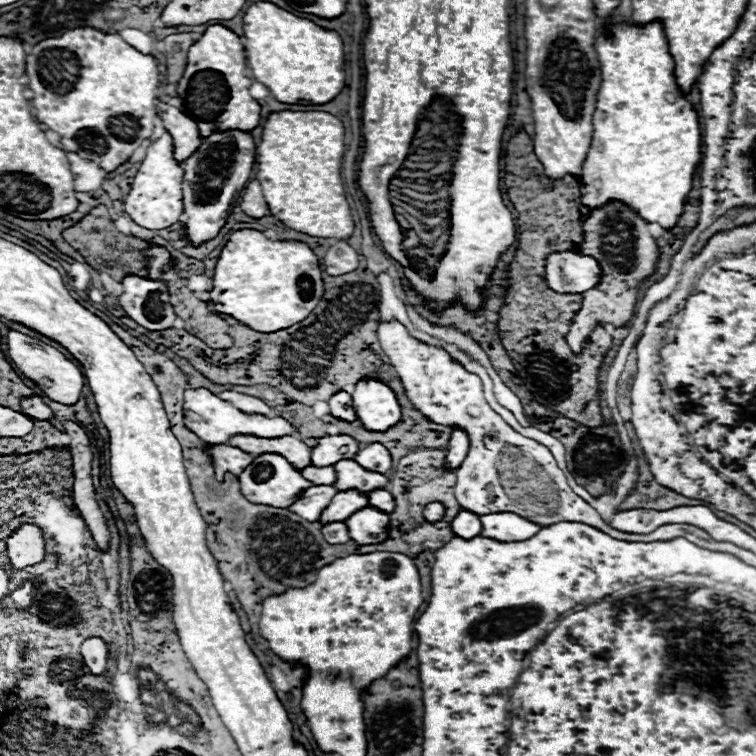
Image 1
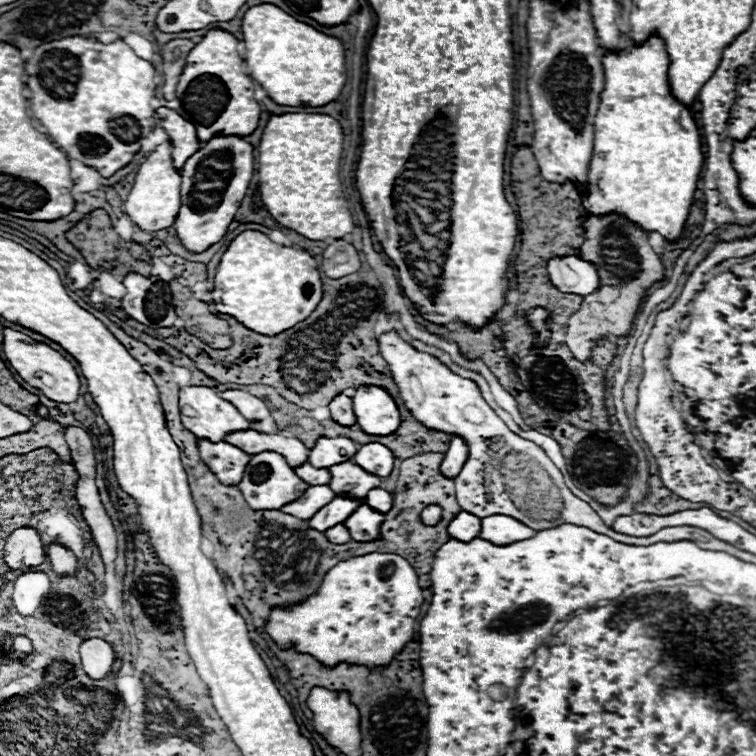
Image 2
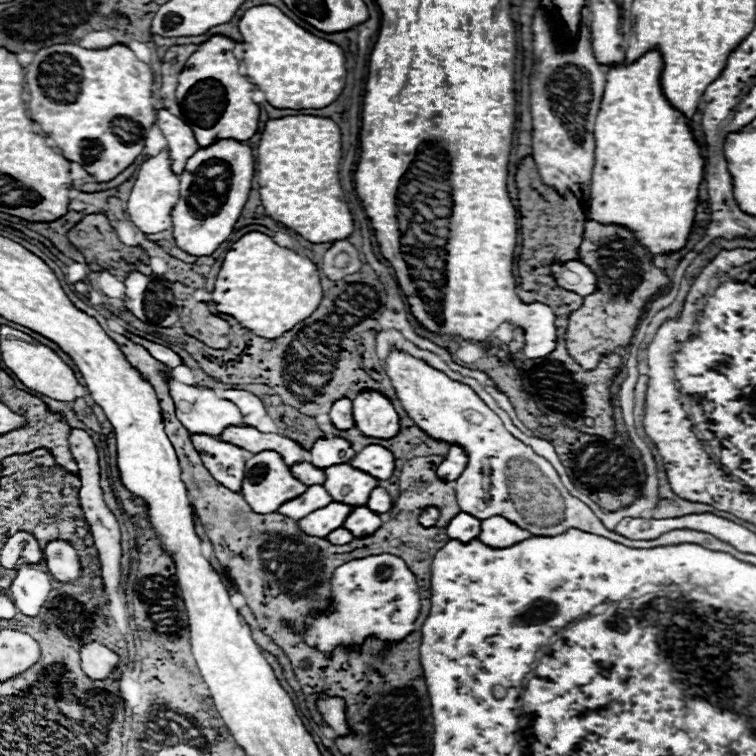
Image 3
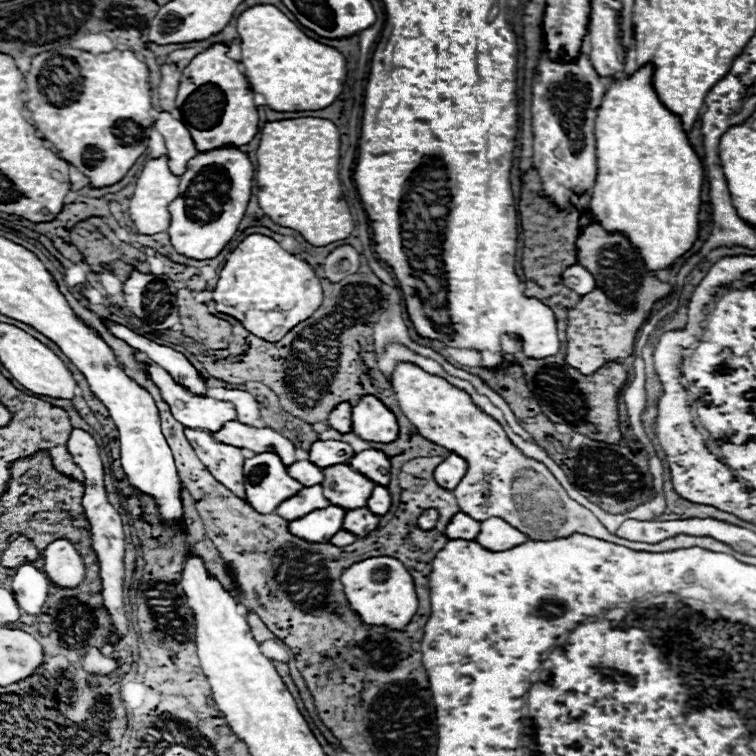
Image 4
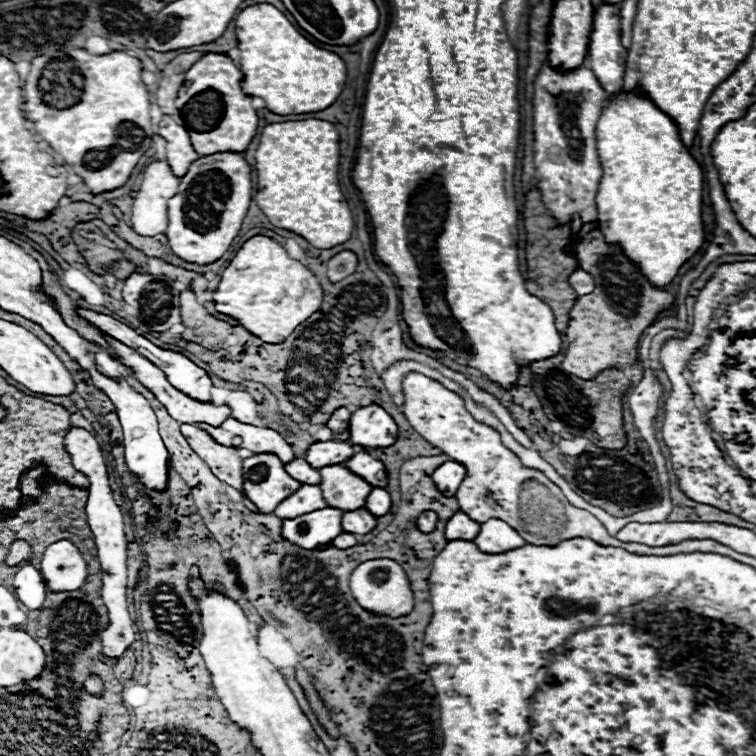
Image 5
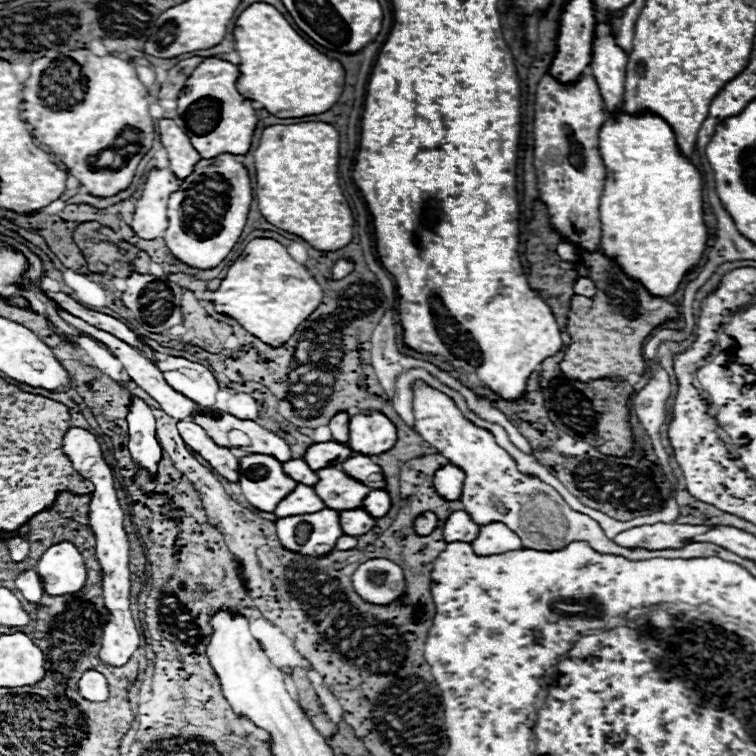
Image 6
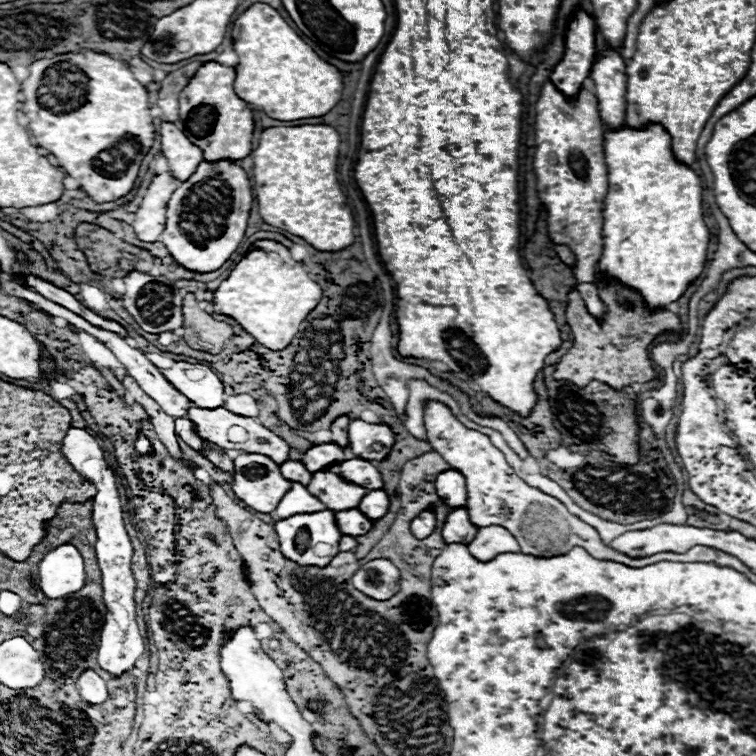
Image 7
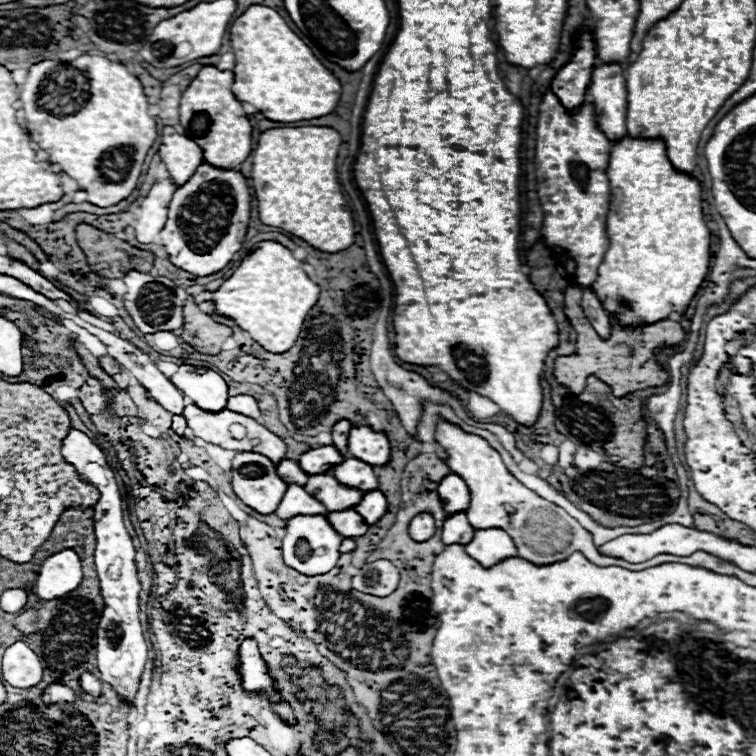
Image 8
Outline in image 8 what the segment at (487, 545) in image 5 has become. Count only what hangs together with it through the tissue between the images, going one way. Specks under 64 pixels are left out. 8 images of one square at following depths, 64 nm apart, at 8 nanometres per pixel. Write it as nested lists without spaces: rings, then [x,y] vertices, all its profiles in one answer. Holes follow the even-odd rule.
[[[488,528],[488,530],[476,530],[472,542],[466,544],[466,552],[488,568],[506,556],[516,556],[518,550],[510,540],[508,532],[504,532],[502,528]]]

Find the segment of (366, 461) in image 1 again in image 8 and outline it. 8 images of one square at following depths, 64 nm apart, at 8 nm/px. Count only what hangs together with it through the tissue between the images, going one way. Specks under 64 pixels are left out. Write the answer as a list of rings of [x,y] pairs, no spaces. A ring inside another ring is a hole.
[[[358,458],[344,460],[332,470],[332,474],[340,484],[346,484],[350,488],[358,488],[364,492],[378,488],[378,478],[374,476],[374,468]]]

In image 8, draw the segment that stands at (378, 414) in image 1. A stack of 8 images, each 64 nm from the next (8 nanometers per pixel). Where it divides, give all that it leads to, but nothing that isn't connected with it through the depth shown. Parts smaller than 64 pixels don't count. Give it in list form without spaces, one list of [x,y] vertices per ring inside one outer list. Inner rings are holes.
[[[352,426],[348,452],[370,466],[384,466],[390,460],[390,440],[384,432],[374,432],[370,426]]]

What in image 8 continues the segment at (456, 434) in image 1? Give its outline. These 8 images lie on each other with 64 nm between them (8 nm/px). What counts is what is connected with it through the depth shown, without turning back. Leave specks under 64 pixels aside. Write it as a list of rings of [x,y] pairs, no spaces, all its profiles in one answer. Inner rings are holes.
[[[448,474],[438,484],[438,496],[444,504],[444,510],[448,514],[468,510],[470,506],[470,492],[466,482],[458,474]]]

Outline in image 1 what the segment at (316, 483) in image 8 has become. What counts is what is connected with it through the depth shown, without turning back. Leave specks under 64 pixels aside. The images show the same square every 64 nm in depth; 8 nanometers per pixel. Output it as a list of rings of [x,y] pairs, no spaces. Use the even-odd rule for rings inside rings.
[[[340,460],[338,464],[334,464],[334,470],[338,474],[336,484],[334,484],[338,490],[354,488],[354,490],[368,494],[372,490],[386,488],[390,484],[386,474],[364,470],[356,460]]]

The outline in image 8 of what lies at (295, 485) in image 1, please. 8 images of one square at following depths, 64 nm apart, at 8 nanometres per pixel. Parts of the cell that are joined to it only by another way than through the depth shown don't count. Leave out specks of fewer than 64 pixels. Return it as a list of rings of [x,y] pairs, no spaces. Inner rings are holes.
[[[238,452],[232,458],[234,494],[260,514],[272,514],[284,492],[286,482],[276,474],[276,464],[258,452]]]

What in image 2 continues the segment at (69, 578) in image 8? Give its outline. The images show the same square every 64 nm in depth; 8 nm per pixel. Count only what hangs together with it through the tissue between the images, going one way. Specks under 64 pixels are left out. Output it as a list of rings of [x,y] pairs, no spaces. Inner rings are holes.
[[[52,544],[52,546],[46,550],[46,556],[50,558],[52,568],[54,568],[58,574],[74,574],[76,568],[78,568],[76,556],[74,556],[70,550],[66,550],[64,546]]]

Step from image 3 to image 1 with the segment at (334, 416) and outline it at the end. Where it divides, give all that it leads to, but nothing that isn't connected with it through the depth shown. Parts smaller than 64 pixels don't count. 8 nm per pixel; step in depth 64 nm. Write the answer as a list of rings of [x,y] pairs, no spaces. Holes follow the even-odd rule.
[[[344,390],[342,392],[336,392],[328,400],[328,404],[330,404],[330,414],[332,416],[336,416],[340,420],[348,420],[348,422],[356,420],[356,412],[352,408],[352,398],[350,398],[348,392],[344,392]]]

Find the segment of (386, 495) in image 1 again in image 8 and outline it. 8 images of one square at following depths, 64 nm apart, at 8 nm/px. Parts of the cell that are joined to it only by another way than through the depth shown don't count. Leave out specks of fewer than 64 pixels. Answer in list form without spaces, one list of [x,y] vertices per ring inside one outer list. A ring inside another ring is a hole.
[[[374,490],[374,492],[366,492],[360,500],[360,504],[356,504],[354,508],[358,508],[358,512],[362,512],[362,518],[368,522],[368,524],[374,524],[382,518],[382,514],[386,514],[386,496],[382,496],[380,490]]]

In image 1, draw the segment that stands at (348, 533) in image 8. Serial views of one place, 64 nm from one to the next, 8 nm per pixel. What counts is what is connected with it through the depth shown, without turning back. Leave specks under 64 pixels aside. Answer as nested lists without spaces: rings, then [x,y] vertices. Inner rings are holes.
[[[366,506],[354,512],[350,518],[346,518],[350,538],[360,546],[384,542],[388,536],[388,524],[390,524],[390,516],[372,506]]]

